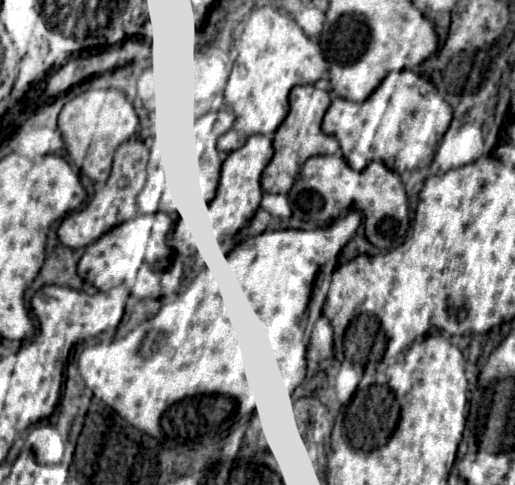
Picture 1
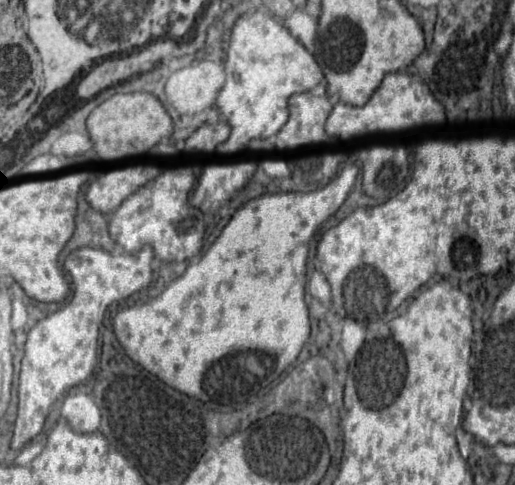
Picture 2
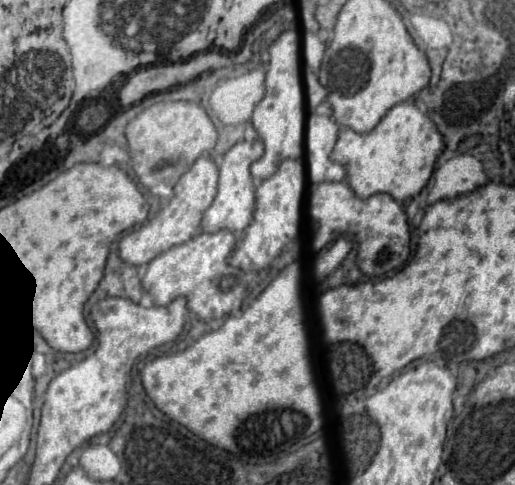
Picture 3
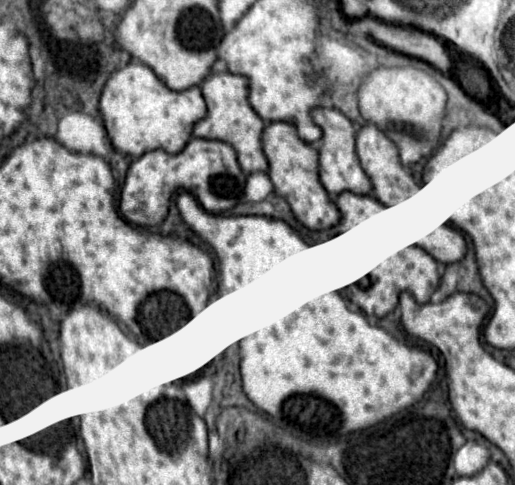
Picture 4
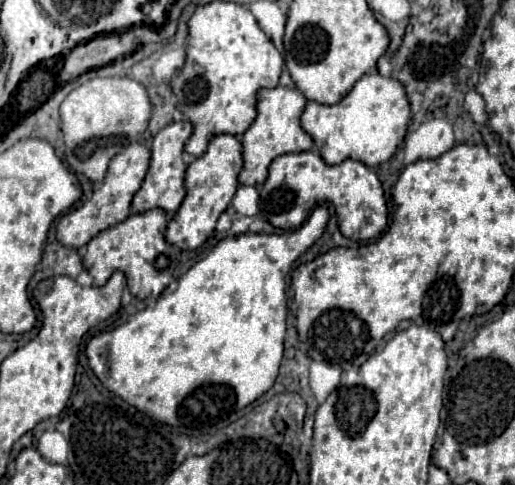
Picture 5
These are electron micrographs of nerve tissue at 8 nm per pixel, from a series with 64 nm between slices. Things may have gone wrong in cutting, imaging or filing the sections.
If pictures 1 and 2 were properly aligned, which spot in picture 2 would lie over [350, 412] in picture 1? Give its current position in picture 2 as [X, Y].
[358, 371]

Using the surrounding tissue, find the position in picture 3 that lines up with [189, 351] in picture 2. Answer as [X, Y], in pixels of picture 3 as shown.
[220, 405]

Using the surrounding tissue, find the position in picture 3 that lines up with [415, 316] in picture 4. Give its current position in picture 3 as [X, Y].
[167, 320]

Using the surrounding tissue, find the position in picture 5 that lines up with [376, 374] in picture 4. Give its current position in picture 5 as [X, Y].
[145, 362]

